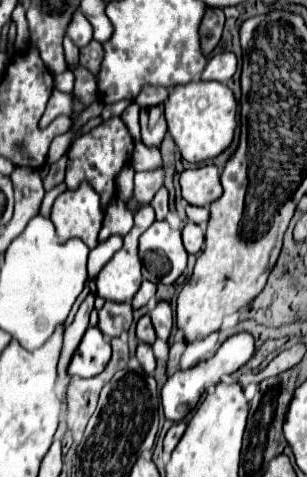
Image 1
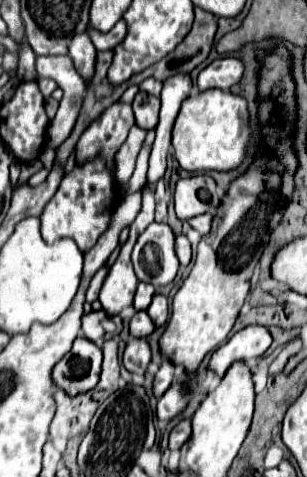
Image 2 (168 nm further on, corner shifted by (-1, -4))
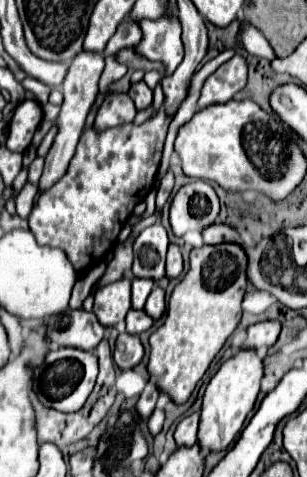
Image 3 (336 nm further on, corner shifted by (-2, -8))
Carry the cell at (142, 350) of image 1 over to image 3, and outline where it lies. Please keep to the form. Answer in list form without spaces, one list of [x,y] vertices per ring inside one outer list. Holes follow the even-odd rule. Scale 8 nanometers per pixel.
[[[127,332],[119,334],[119,338],[115,342],[113,358],[115,358],[115,364],[121,370],[133,368],[135,364],[139,364],[141,358],[143,358],[143,346],[141,346],[139,336],[133,336],[133,334],[127,334]]]

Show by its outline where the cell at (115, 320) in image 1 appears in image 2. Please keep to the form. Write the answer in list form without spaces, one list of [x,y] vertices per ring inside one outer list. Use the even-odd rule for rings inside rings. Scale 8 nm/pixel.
[[[90,312],[90,314],[86,314],[86,316],[82,318],[82,330],[84,330],[86,338],[92,340],[92,342],[96,342],[98,346],[100,346],[102,342],[106,342],[106,340],[118,336],[118,334],[122,332],[122,328],[124,328],[122,318],[120,318],[120,316],[112,316],[114,328],[112,328],[112,330],[106,330],[104,318],[106,318],[106,312]]]

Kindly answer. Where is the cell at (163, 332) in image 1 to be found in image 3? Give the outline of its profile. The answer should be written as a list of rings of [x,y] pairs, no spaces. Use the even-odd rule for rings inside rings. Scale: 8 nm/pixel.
[[[155,286],[155,288],[151,290],[151,294],[149,294],[149,298],[147,298],[147,304],[145,304],[145,312],[147,312],[153,320],[161,318],[161,314],[165,312],[165,292],[163,292],[163,288]]]

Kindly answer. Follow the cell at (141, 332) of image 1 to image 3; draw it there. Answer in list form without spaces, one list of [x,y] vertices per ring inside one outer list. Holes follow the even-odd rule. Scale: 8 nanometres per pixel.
[[[129,310],[127,312],[127,332],[129,334],[141,334],[145,330],[149,330],[153,324],[151,316],[147,316],[145,310]]]

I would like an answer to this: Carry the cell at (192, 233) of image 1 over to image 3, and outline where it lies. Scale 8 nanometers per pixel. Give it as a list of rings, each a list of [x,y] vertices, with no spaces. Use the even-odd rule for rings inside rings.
[[[169,244],[169,250],[167,250],[167,278],[175,278],[181,274],[183,270],[183,258],[181,258],[181,250],[177,244]]]

